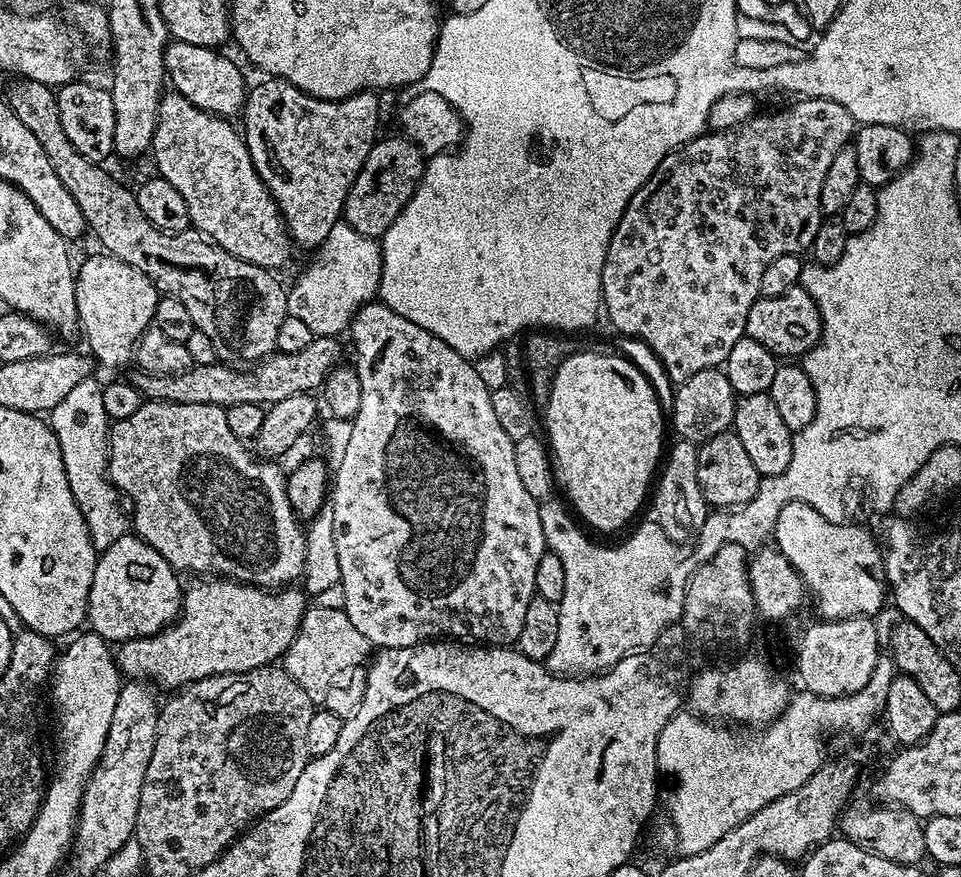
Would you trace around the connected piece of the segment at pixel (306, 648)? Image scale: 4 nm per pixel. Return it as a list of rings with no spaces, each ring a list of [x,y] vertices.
[[[309,607],[304,611],[294,642],[282,657],[282,667],[296,679],[314,706],[322,706],[334,678],[344,670],[361,667],[371,654],[369,639],[355,629],[343,607]]]

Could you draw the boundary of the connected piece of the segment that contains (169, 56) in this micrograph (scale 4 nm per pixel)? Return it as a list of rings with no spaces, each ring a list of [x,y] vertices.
[[[172,40],[164,52],[164,70],[169,85],[182,98],[194,102],[202,110],[212,112],[216,116],[232,118],[243,109],[246,99],[246,83],[240,68],[234,61],[214,48],[206,46],[190,46],[190,42]]]

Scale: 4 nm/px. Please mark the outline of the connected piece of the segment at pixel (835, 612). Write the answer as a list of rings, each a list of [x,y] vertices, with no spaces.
[[[790,502],[782,506],[774,533],[775,547],[804,580],[805,589],[816,599],[817,617],[845,620],[855,616],[875,617],[886,601],[884,553],[868,528],[845,522],[832,524],[814,506]]]

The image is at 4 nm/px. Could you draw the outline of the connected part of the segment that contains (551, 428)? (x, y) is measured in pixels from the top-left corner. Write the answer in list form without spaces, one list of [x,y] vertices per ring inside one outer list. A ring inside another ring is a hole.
[[[581,350],[566,358],[562,366],[558,366],[546,412],[550,452],[559,479],[560,476],[564,479],[564,488],[572,499],[571,507],[575,515],[589,529],[597,528],[600,532],[618,531],[643,504],[645,507],[666,448],[666,416],[665,413],[664,416],[660,413],[660,400],[656,397],[651,382],[624,356],[607,356],[604,352]]]

